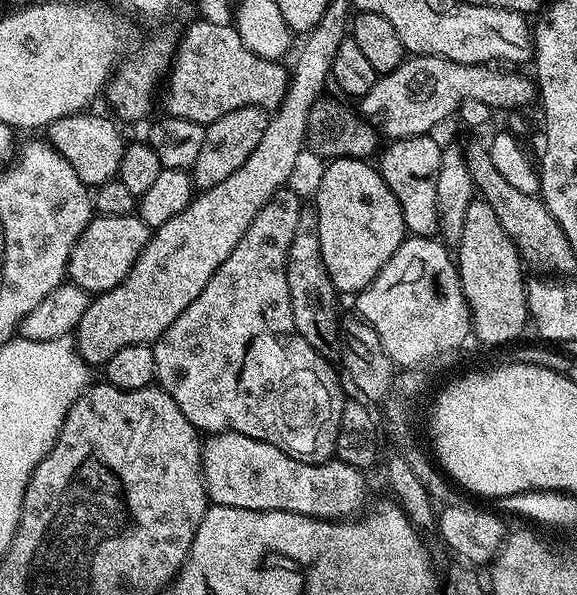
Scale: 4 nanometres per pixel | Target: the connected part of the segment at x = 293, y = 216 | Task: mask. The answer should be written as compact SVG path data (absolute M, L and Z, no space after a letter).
M282 188L258 212L255 220L251 220L243 240L239 240L239 244L235 244L235 252L231 252L231 256L227 256L227 260L223 260L223 264L219 264L215 276L211 276L211 280L207 280L207 288L203 288L203 292L199 292L199 296L195 296L195 300L191 300L191 304L187 304L187 308L183 308L183 312L179 312L175 324L171 324L171 328L167 328L167 332L163 332L163 336L152 343L155 372L157 373L155 382L167 392L167 396L171 396L171 400L175 400L175 404L179 404L179 410L183 412L183 416L187 416L187 420L191 420L191 424L198 432L204 432L206 435L222 434L228 430L239 432L243 436L251 436L255 440L275 444L275 448L287 452L287 456L295 456L295 460L328 462L335 454L339 416L343 412L343 404L347 398L346 395L341 395L341 382L337 379L336 372L333 371L332 365L334 363L317 352L296 331L295 320L292 319L285 261L288 256L288 248L291 247L292 233L295 232L302 211L303 199L293 190Z

